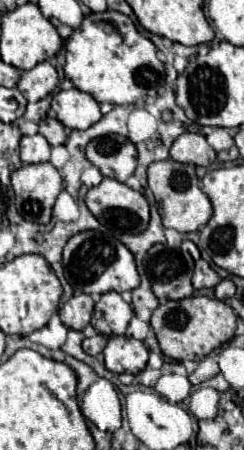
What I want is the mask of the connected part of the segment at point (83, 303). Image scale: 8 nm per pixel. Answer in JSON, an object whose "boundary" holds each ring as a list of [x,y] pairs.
{"boundary":[[[74,295],[68,303],[64,303],[58,311],[60,321],[70,329],[84,329],[94,313],[94,301],[90,295]]]}

